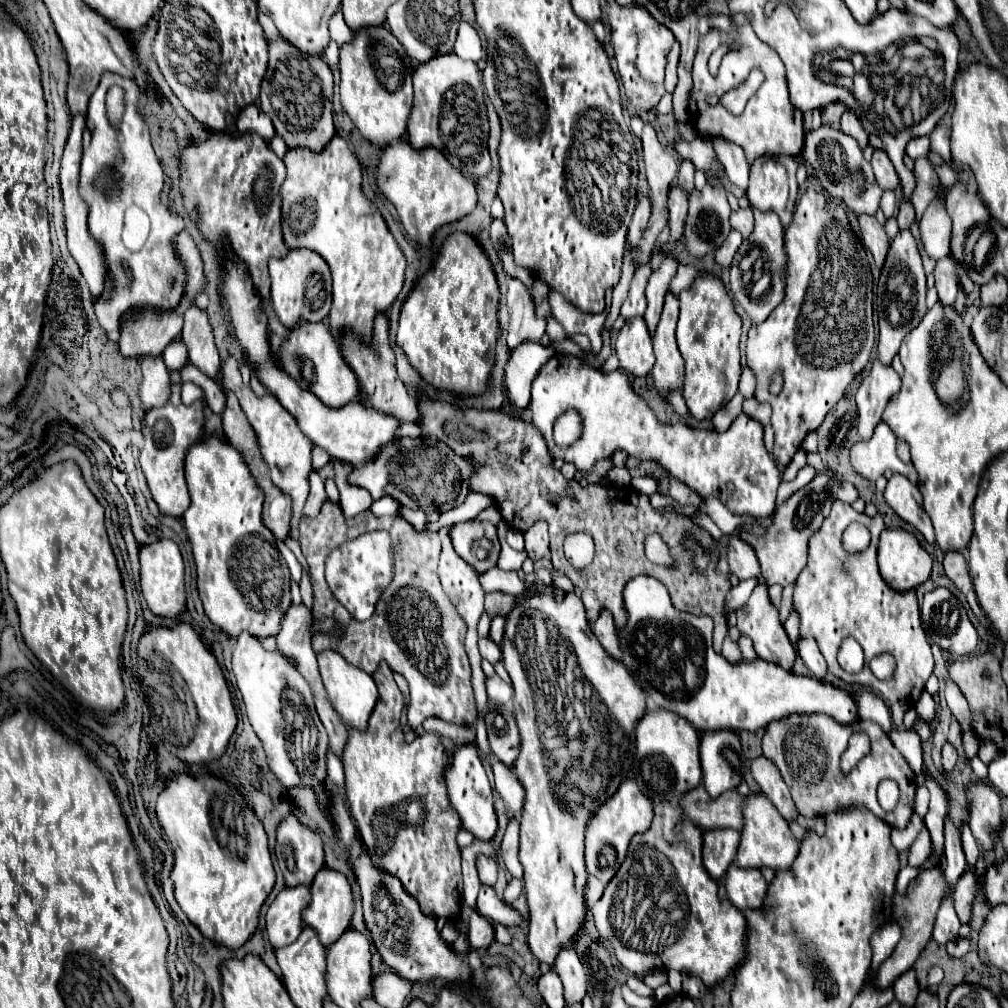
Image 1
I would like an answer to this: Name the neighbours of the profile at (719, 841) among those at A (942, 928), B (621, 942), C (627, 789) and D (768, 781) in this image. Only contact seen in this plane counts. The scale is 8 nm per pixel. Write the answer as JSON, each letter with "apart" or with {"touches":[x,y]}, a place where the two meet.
{"A":"apart","B":{"touches":[702,861]},"C":"apart","D":"apart"}

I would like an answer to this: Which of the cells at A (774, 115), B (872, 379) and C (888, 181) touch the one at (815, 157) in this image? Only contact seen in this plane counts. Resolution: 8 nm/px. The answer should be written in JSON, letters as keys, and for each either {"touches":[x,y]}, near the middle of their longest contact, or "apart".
{"A":{"touches":[803,144]},"B":"apart","C":{"touches":[874,177]}}

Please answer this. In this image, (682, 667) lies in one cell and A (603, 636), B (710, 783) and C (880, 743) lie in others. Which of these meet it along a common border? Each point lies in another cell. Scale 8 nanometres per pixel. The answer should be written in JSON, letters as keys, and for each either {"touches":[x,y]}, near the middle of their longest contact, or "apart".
{"A":{"touches":[619,644]},"B":{"touches":[720,730]},"C":{"touches":[814,714]}}

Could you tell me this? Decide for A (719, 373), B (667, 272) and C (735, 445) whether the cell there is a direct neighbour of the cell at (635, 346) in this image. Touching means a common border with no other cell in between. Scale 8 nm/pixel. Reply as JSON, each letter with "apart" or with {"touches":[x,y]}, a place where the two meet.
{"A":"apart","B":{"touches":[646,326]},"C":{"touches":[623,372]}}

